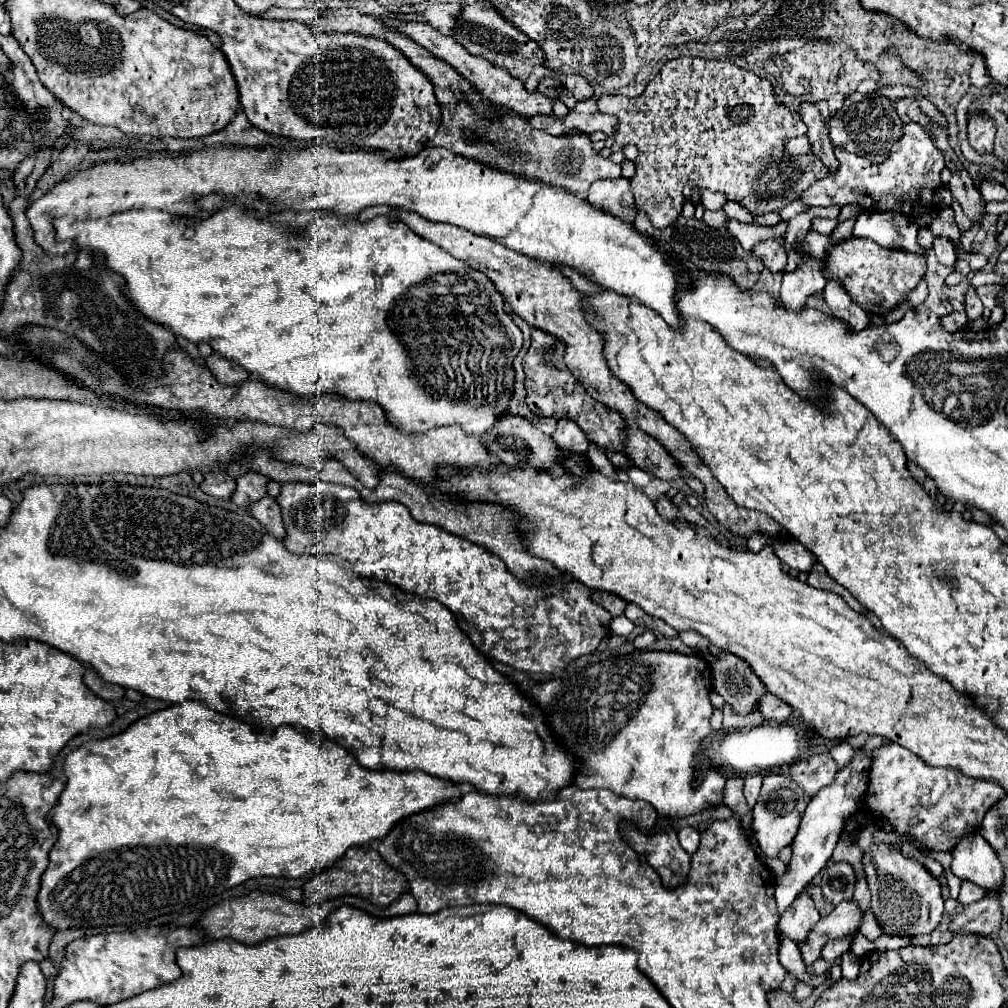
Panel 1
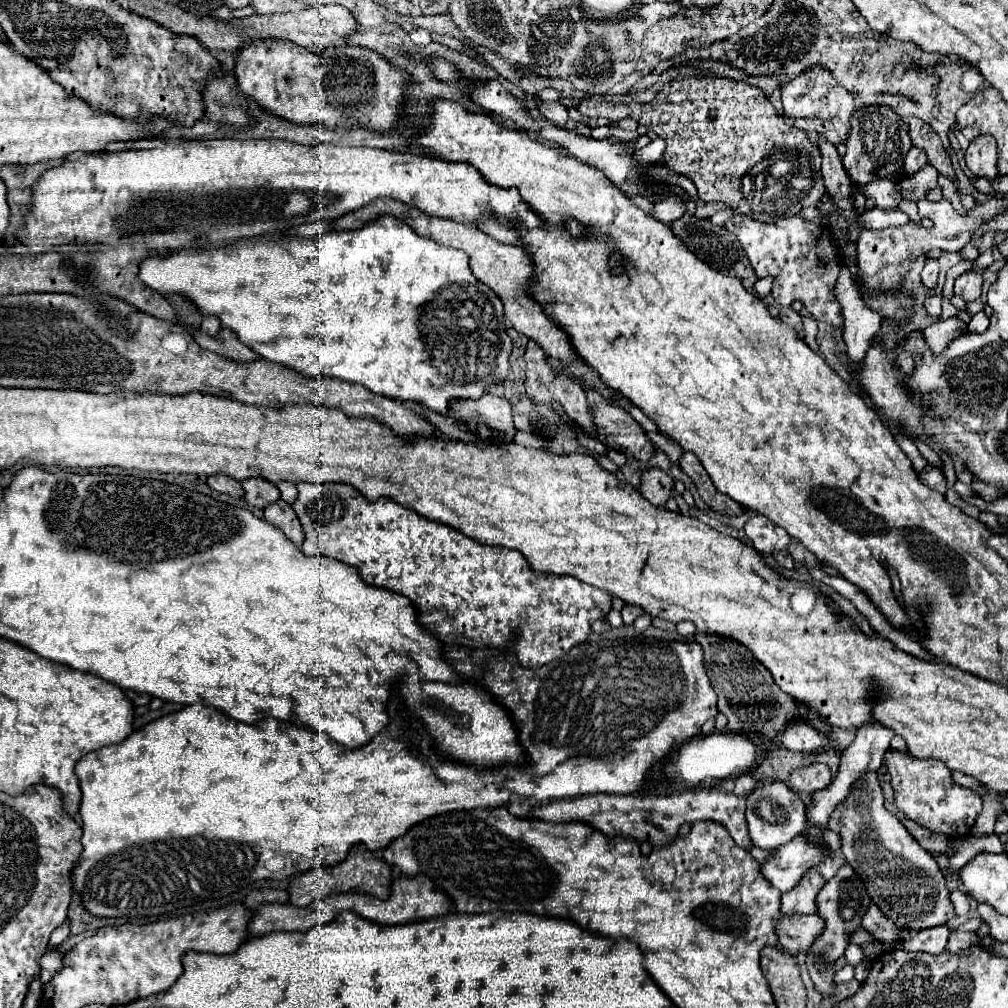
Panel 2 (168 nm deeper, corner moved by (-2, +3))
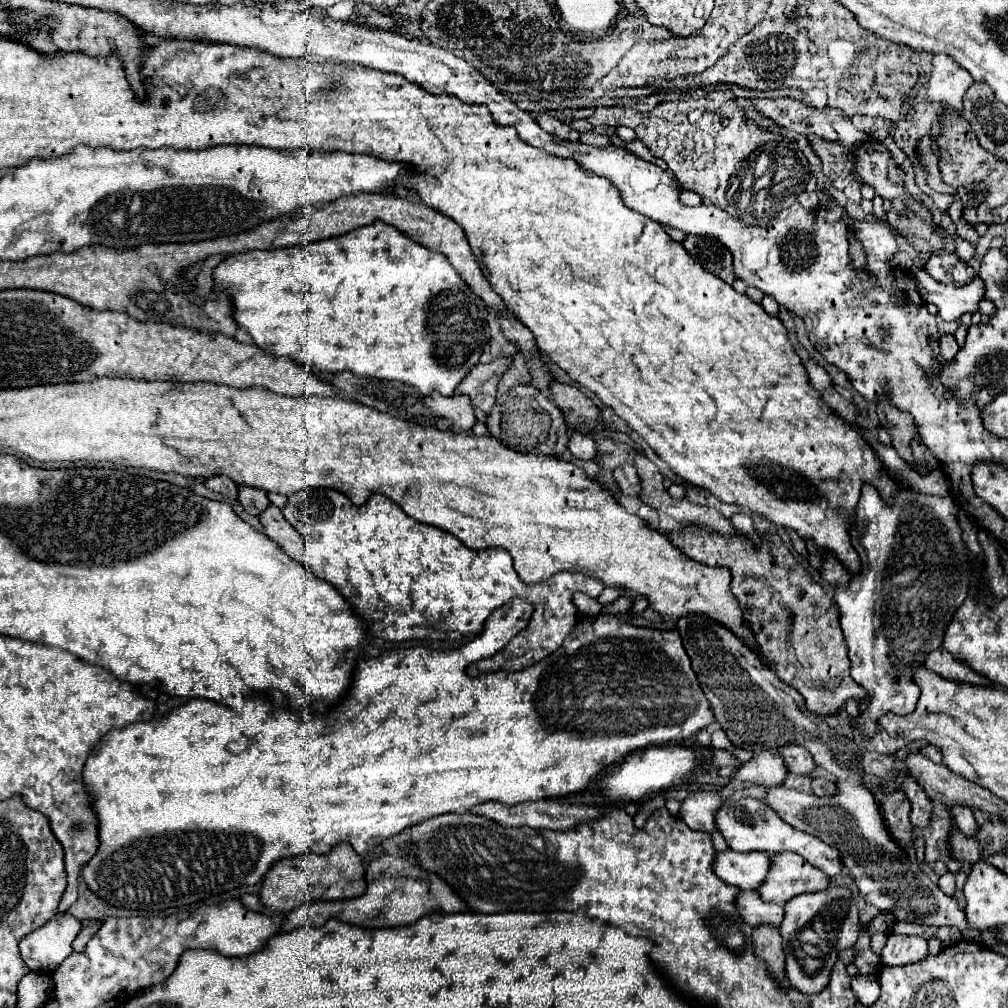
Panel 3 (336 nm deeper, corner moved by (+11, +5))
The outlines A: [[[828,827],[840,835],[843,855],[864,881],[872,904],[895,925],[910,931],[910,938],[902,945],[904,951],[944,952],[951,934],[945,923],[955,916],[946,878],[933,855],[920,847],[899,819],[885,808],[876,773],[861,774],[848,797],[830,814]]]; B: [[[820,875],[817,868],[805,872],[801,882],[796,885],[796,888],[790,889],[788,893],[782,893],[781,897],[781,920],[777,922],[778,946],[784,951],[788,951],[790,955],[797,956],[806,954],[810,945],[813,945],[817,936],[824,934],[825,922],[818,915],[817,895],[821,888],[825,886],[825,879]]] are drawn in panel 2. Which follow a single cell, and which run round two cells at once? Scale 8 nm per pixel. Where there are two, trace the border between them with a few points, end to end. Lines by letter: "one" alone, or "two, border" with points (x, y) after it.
A: two, border (945, 925), (940, 924), (911, 933)
B: two, border (817, 914), (799, 914), (782, 916)

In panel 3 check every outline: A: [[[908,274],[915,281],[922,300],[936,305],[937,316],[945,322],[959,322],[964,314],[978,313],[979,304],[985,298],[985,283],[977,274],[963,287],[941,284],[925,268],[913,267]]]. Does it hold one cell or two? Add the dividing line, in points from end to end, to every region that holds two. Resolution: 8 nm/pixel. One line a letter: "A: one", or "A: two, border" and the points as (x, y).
A: one

